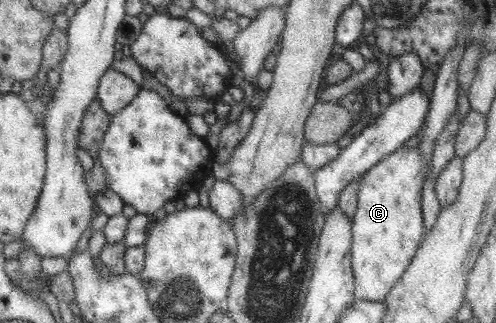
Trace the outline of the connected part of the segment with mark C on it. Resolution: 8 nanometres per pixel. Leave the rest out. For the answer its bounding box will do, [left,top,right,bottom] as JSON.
[351,147,426,302]

